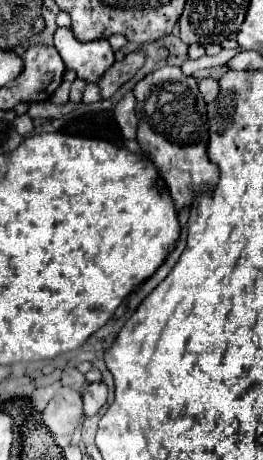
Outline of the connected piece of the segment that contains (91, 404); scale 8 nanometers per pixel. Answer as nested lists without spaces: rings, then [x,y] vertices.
[[[90,383],[84,391],[82,391],[82,399],[84,399],[84,413],[86,417],[92,417],[100,411],[100,407],[106,403],[106,383]]]

